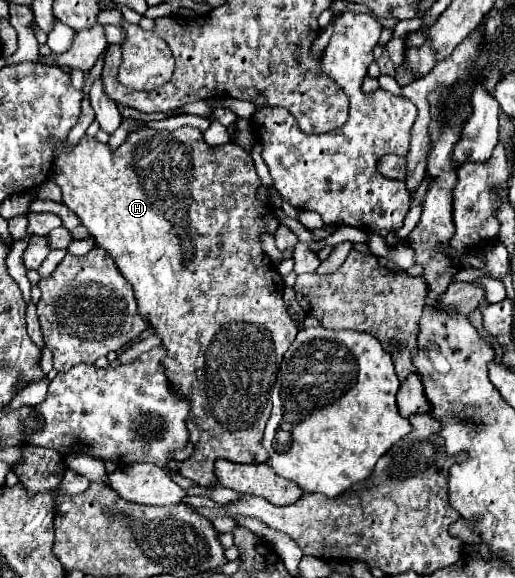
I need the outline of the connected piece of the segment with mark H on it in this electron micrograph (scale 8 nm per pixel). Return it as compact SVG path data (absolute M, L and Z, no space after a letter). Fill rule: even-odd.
M184 126L174 132L144 128L144 130L128 134L126 142L114 152L106 144L100 144L88 136L84 136L80 140L80 144L74 146L74 150L68 150L66 142L58 144L56 148L58 150L54 156L52 178L62 188L62 196L64 196L62 202L80 218L80 222L88 228L90 236L96 240L96 246L104 248L106 256L110 256L114 260L120 274L132 284L142 318L148 322L148 326L160 338L160 346L166 350L166 358L162 358L162 368L166 370L166 378L168 378L172 390L190 402L190 418L186 418L186 428L190 434L190 442L194 444L194 452L190 458L186 458L184 462L178 464L180 476L192 480L200 488L214 488L214 486L218 486L218 480L214 474L214 462L220 458L230 460L230 462L238 462L238 464L264 464L264 462L268 462L268 454L262 448L262 432L264 432L266 420L270 416L270 388L274 386L274 378L276 378L278 366L282 362L282 356L288 350L290 342L296 338L298 328L292 322L292 318L284 306L284 300L282 300L282 292L284 292L282 276L276 272L276 268L272 264L262 262L266 258L266 254L260 246L260 236L266 232L274 234L278 230L280 222L278 222L272 206L258 200L258 188L262 184L260 184L260 178L254 170L254 162L250 162L252 160L250 154L234 142L212 148L204 142L202 132L192 126Z

